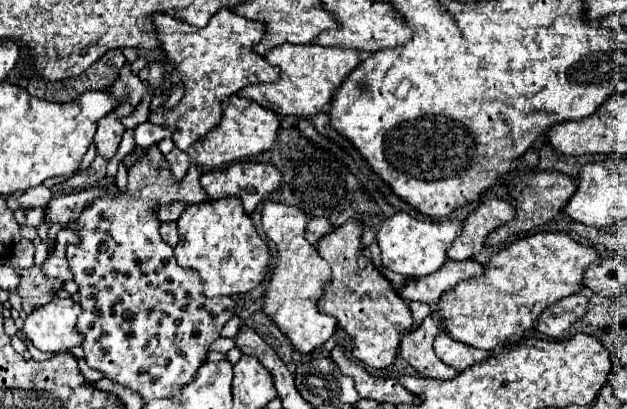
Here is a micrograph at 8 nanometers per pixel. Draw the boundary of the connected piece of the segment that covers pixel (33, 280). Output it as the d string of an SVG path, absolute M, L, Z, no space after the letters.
M40 265L24 269L20 283L20 297L24 311L32 311L34 307L50 303L60 289L64 289L64 283L60 283L54 277L48 277Z

